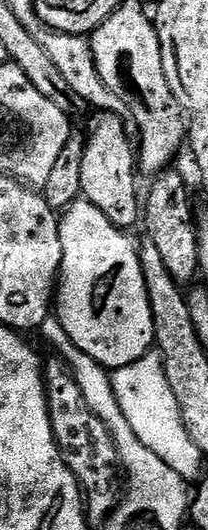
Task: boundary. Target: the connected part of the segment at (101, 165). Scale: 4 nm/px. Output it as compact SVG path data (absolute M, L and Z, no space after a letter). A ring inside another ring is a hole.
M99 111L96 116L91 123L91 132L87 135L87 144L84 142L81 147L81 195L97 205L97 209L109 217L113 226L128 229L141 219L141 199L135 196L137 151L132 136L131 139L127 136L128 124L122 114Z

